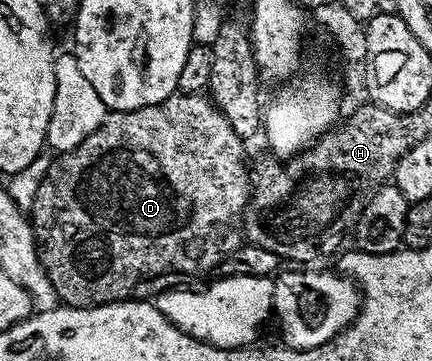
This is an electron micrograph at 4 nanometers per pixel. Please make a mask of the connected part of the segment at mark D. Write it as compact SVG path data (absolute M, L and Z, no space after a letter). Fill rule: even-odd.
M175 92L161 103L141 109L122 111L117 109L109 112L100 128L94 130L78 147L53 156L52 166L42 179L38 193L34 196L30 210L32 230L36 236L36 248L40 250L40 262L54 287L57 298L63 304L75 309L89 309L95 305L105 305L115 301L123 301L132 297L134 287L143 277L153 277L163 273L208 273L222 264L229 255L242 244L242 218L244 208L252 196L252 173L250 165L244 162L245 138L239 137L230 127L230 119L220 106L204 93Z

